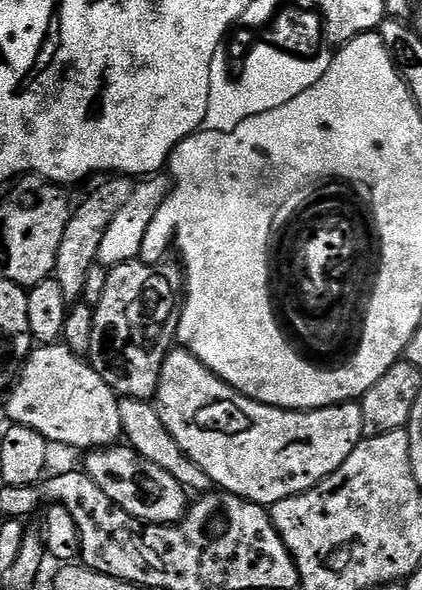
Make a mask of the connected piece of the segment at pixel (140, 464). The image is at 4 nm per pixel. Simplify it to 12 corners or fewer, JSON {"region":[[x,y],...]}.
{"region":[[115,444],[85,455],[100,492],[139,522],[169,526],[186,487]]}

